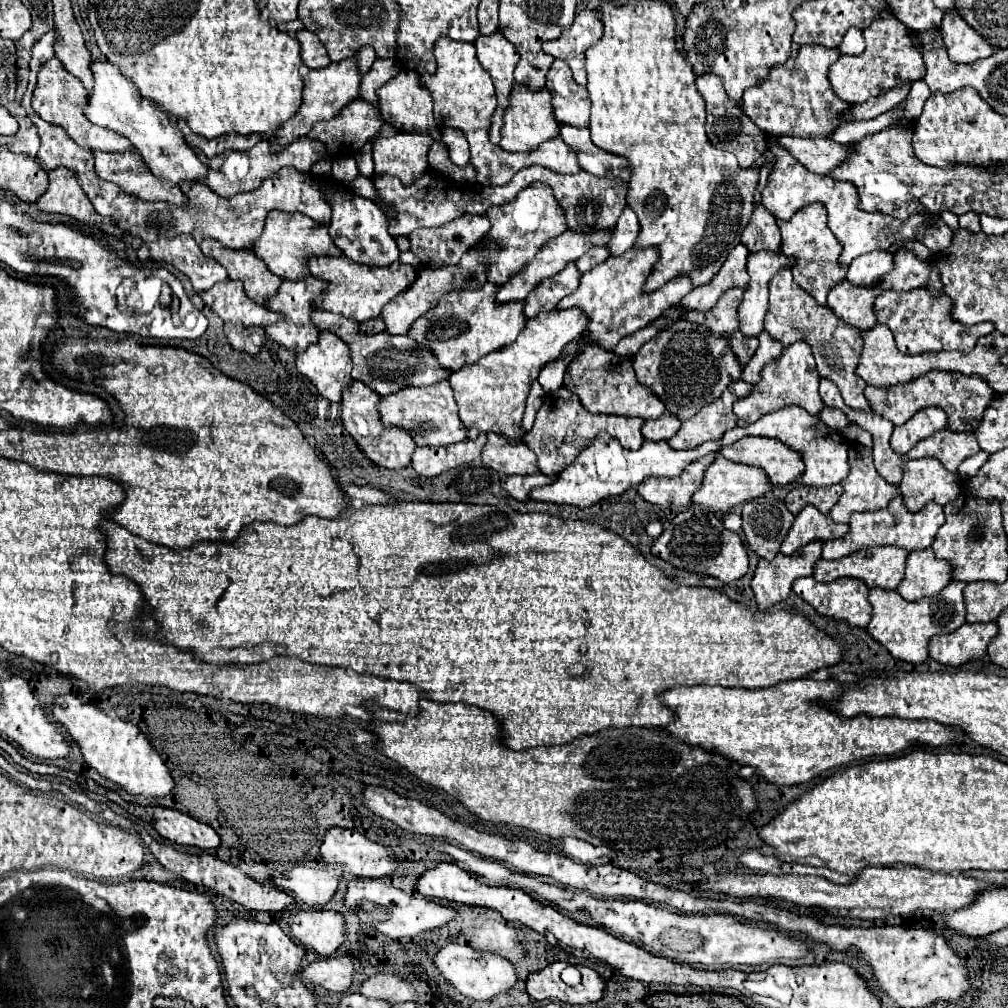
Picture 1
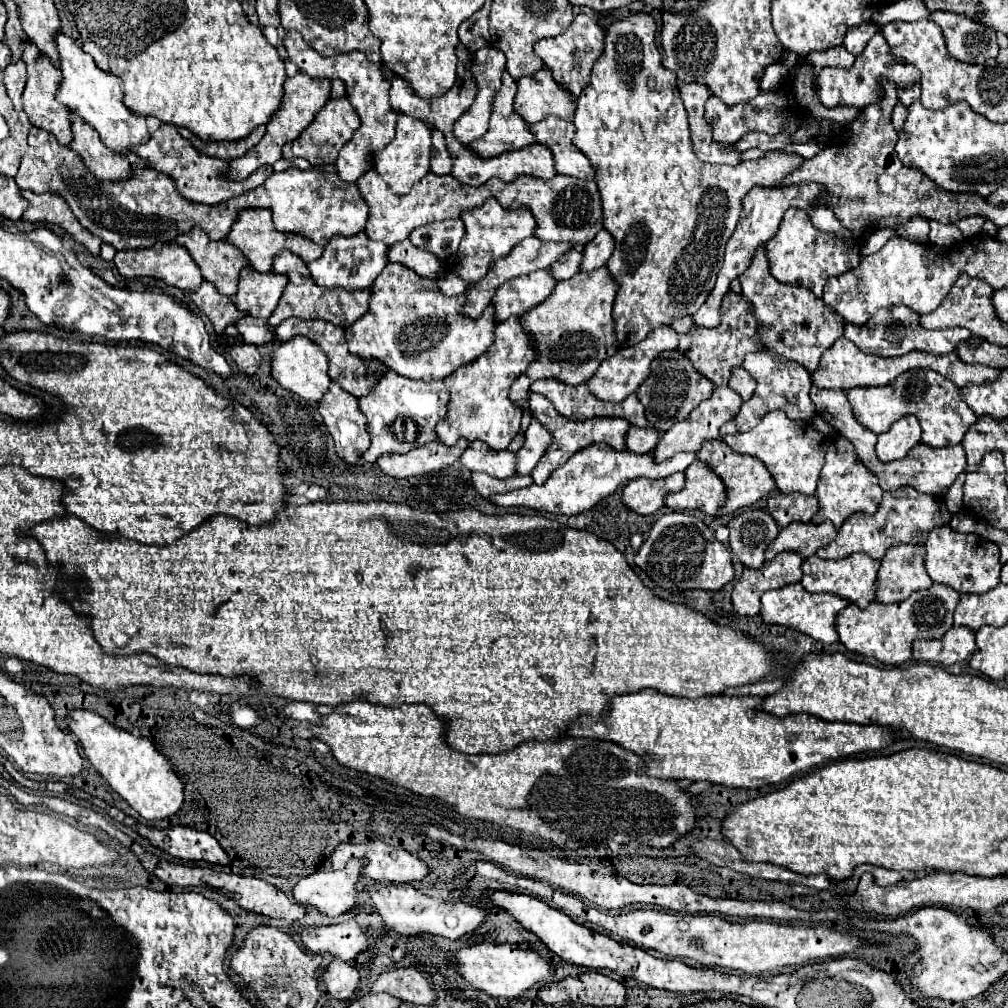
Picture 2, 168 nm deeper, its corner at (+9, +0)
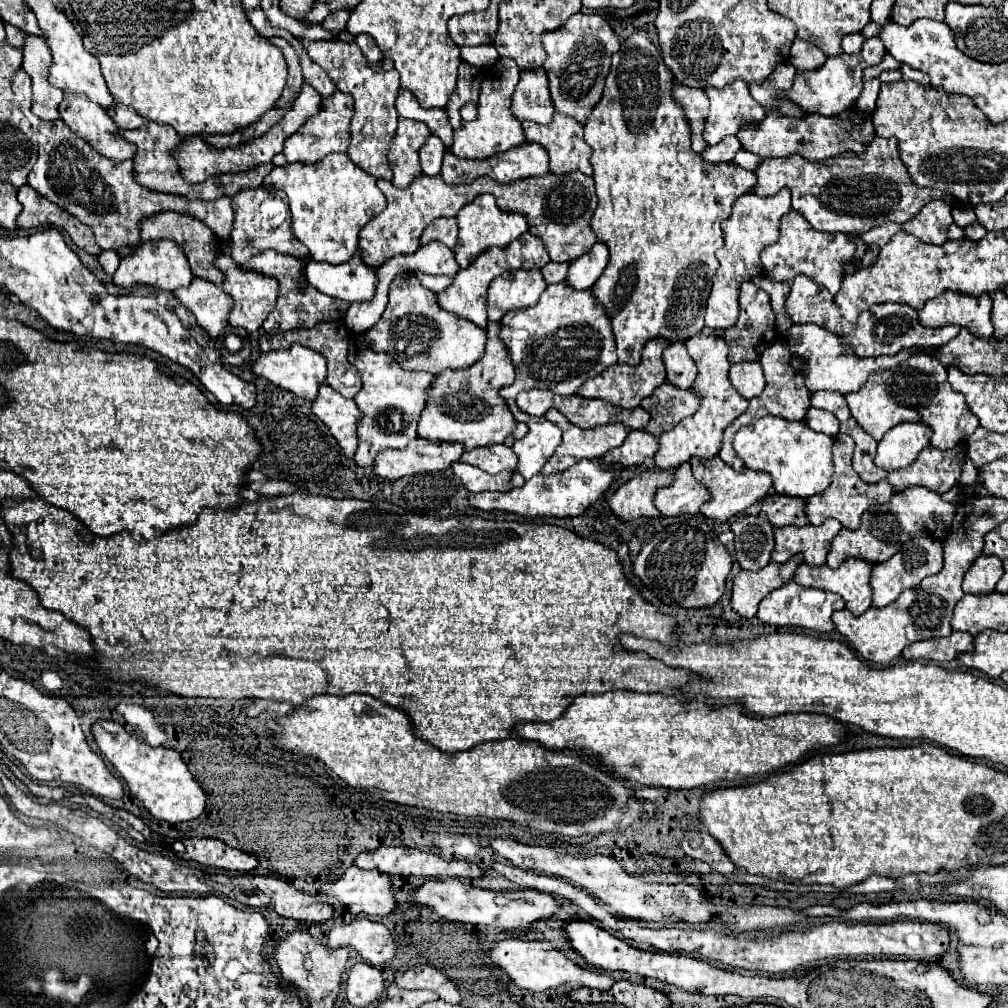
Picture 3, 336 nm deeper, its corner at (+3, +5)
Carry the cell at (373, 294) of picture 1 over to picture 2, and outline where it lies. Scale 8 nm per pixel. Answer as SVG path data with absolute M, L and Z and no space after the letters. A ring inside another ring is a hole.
M281 251L281 255L277 255L277 259L273 259L273 271L275 273L283 273L289 277L289 283L279 299L277 309L273 311L273 315L269 317L271 327L277 327L281 321L289 319L289 317L297 317L297 319L323 319L329 321L337 327L349 327L353 325L357 319L361 319L361 315L365 315L369 311L369 297L371 297L371 289L365 291L343 291L343 289L323 289L317 287L309 275L307 265L293 255L291 251Z

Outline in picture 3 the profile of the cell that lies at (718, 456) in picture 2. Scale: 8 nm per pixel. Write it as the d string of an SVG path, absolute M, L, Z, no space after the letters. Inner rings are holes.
M719 456L709 458L709 460L701 460L701 458L691 458L691 466L693 466L693 474L695 478L699 478L699 482L703 482L703 486L707 486L707 490L711 492L711 502L703 504L703 514L719 520L719 522L727 522L729 518L743 514L749 506L753 506L755 502L759 502L761 498L767 496L767 492L773 488L773 480L767 472L761 470L733 470L729 464L725 464Z

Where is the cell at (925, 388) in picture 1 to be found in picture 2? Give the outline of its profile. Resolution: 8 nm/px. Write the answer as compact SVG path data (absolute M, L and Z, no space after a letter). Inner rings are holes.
M911 369L883 387L855 387L847 391L855 419L875 435L889 431L889 427L905 415L915 415L923 427L923 443L929 447L959 445L969 427L977 421L973 411L961 401L959 387L943 375L929 369Z

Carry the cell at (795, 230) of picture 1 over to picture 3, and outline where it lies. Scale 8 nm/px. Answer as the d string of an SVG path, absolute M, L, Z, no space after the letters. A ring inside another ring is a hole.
M791 210L781 218L781 238L761 252L765 276L775 282L791 282L797 274L807 274L813 282L825 286L831 294L837 294L845 276L847 264L855 258L855 242L843 232L813 230L811 224Z

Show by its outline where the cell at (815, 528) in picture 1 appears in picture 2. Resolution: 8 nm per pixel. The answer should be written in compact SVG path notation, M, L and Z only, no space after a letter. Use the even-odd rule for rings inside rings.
M825 521L821 525L813 523L791 523L789 527L781 529L777 539L769 543L765 551L765 559L771 561L775 555L783 551L795 551L803 559L809 559L815 555L819 547L829 545L837 537L837 529L831 521Z

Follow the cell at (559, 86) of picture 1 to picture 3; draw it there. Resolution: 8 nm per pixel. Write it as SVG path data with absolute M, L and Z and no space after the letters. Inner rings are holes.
M543 68L521 72L521 80L513 94L511 110L519 122L525 122L525 120L531 120L537 124L551 122L555 108L551 102L547 74Z

